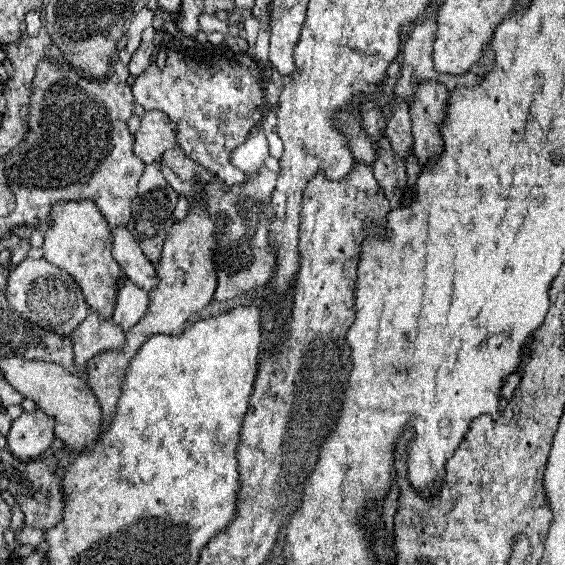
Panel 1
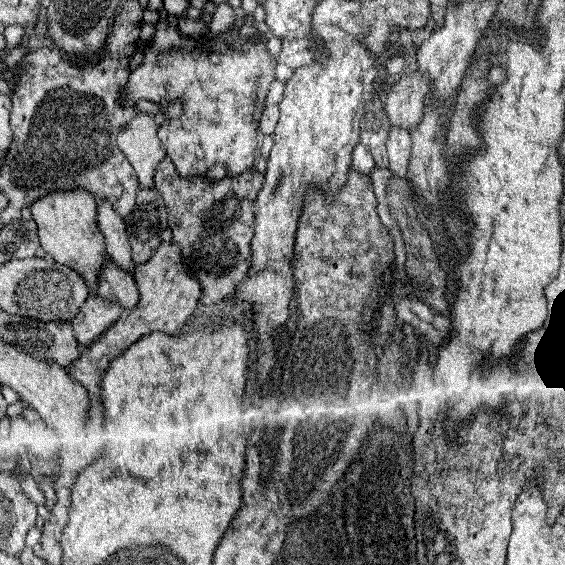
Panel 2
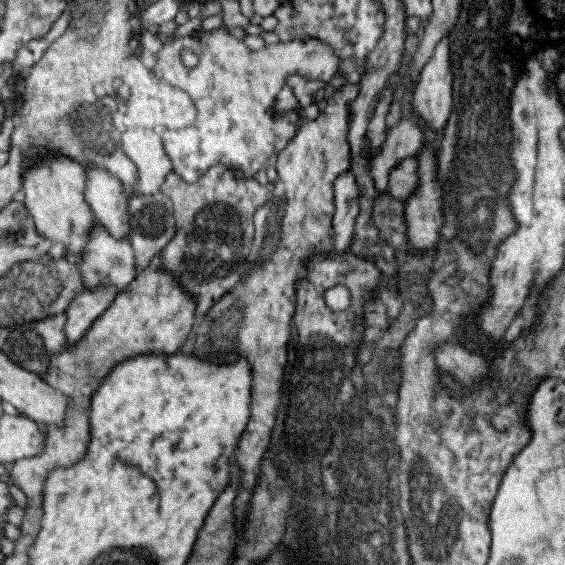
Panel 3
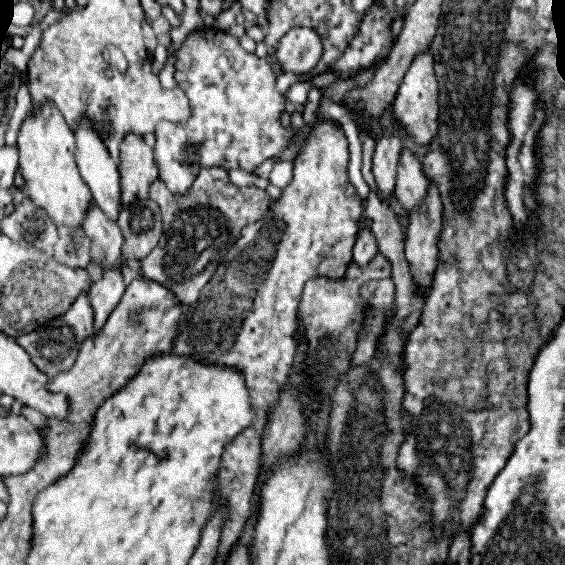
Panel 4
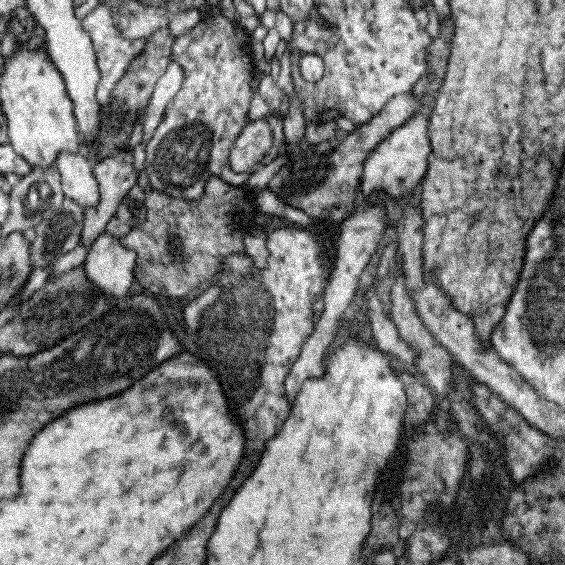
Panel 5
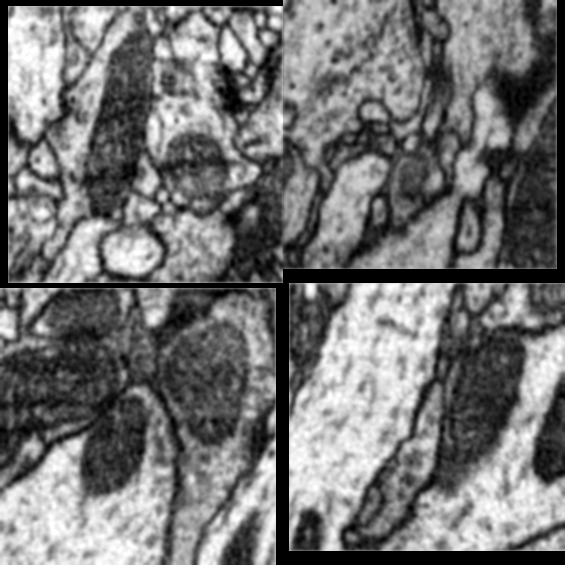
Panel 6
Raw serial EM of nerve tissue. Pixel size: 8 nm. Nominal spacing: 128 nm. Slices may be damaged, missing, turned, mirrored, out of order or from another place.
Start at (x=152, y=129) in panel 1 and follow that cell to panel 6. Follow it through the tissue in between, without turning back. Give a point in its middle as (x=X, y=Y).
(x=78, y=264)

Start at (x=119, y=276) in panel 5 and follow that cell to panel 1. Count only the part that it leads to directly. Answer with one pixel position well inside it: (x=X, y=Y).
(x=95, y=337)

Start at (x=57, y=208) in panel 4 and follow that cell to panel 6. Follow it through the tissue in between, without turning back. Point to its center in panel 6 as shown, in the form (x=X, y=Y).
(x=32, y=43)

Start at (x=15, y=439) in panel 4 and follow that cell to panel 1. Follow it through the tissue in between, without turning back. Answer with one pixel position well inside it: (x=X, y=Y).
(x=33, y=434)

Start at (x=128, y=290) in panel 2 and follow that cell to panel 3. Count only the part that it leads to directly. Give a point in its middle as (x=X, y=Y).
(x=107, y=261)

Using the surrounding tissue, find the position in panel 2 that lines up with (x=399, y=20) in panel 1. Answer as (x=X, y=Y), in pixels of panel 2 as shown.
(x=399, y=18)

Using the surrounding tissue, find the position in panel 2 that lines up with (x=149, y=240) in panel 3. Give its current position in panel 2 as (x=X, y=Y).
(x=138, y=243)

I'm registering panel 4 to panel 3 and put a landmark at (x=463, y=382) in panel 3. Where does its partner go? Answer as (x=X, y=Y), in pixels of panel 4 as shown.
(x=475, y=366)

